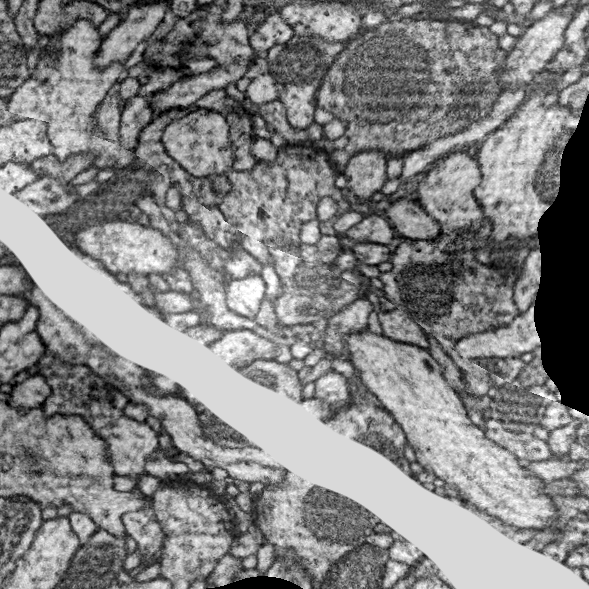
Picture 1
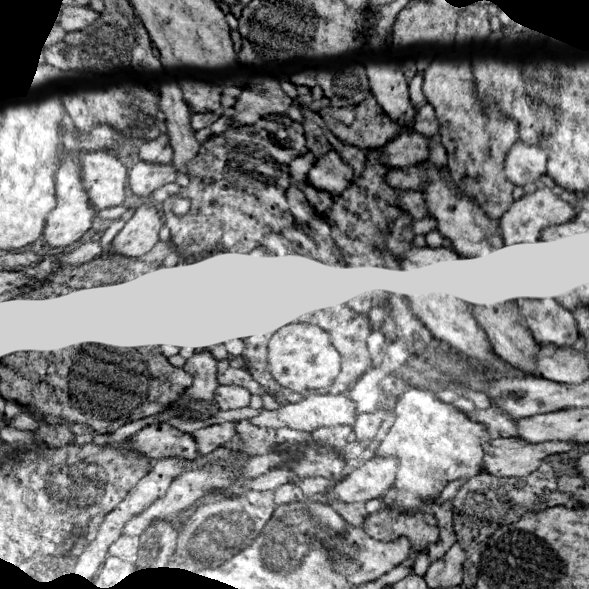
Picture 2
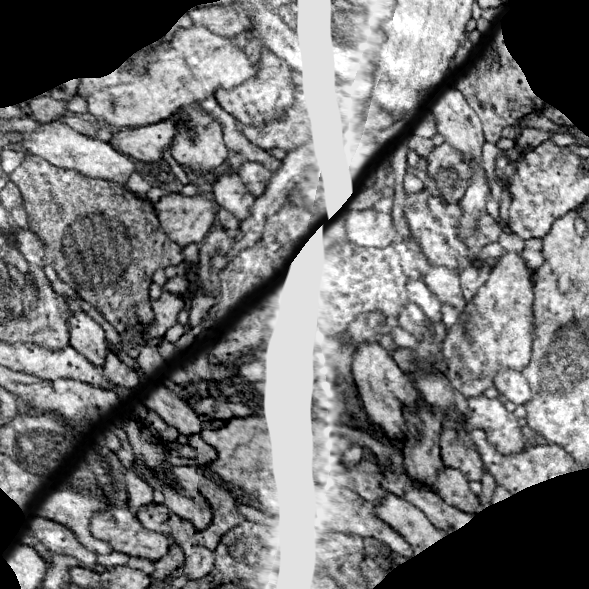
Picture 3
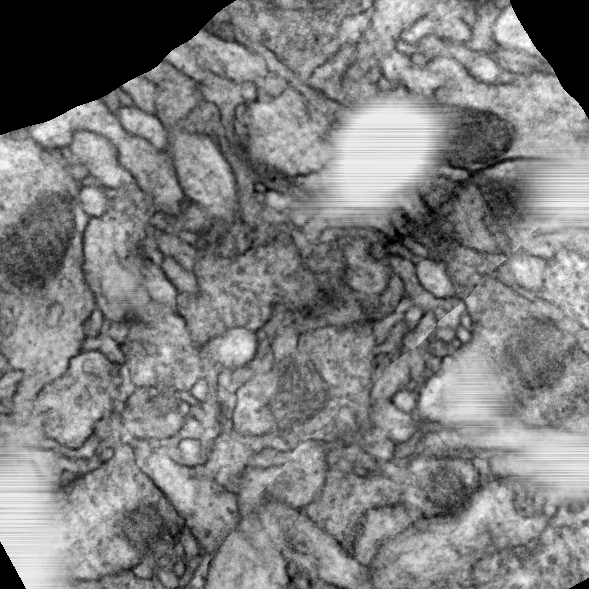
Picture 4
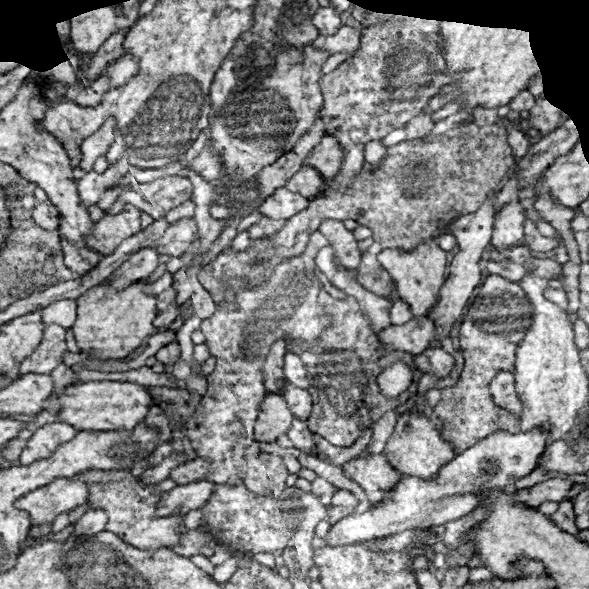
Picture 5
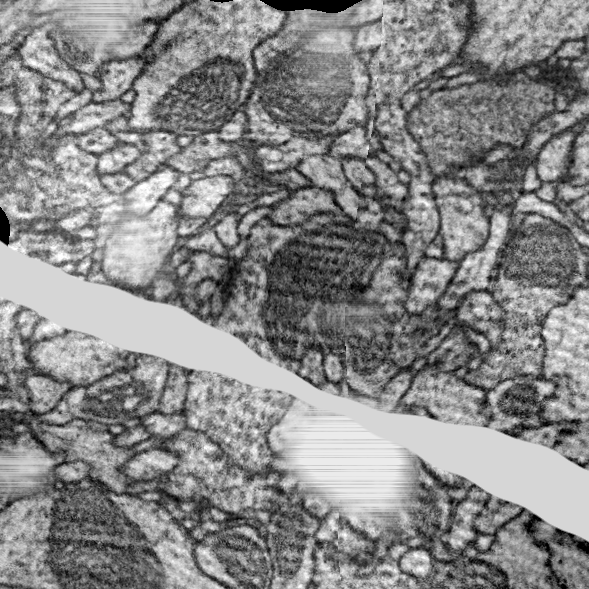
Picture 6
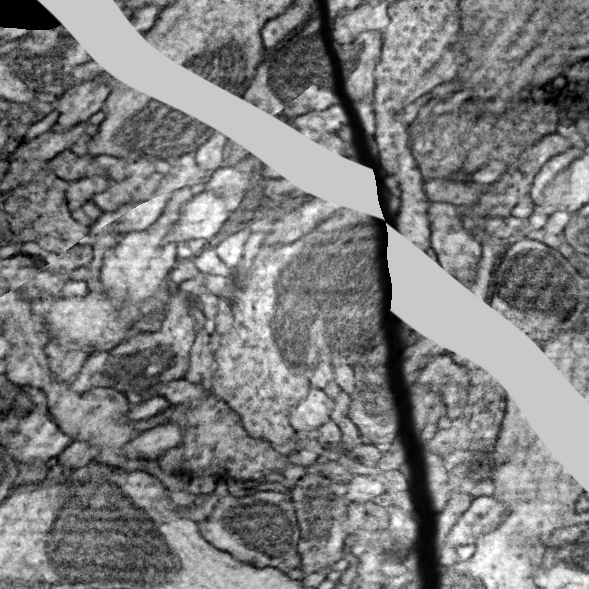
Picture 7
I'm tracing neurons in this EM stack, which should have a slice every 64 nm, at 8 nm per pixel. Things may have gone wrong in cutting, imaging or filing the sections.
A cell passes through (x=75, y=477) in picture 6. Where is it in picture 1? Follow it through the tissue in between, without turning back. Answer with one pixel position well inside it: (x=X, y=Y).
(x=33, y=394)

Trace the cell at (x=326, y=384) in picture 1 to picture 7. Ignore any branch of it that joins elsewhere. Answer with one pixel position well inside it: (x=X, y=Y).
(x=363, y=489)

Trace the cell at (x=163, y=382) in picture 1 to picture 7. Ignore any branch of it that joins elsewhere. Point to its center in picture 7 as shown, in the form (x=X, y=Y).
(x=149, y=445)

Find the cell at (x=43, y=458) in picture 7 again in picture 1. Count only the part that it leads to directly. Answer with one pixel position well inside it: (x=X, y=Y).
(x=17, y=347)

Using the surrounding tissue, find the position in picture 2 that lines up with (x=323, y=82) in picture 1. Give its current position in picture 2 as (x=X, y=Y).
(x=171, y=391)

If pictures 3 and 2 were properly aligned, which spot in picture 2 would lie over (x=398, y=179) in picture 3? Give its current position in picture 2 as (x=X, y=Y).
(x=313, y=114)

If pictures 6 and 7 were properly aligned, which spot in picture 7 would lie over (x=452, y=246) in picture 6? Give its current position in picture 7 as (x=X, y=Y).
(x=445, y=260)

